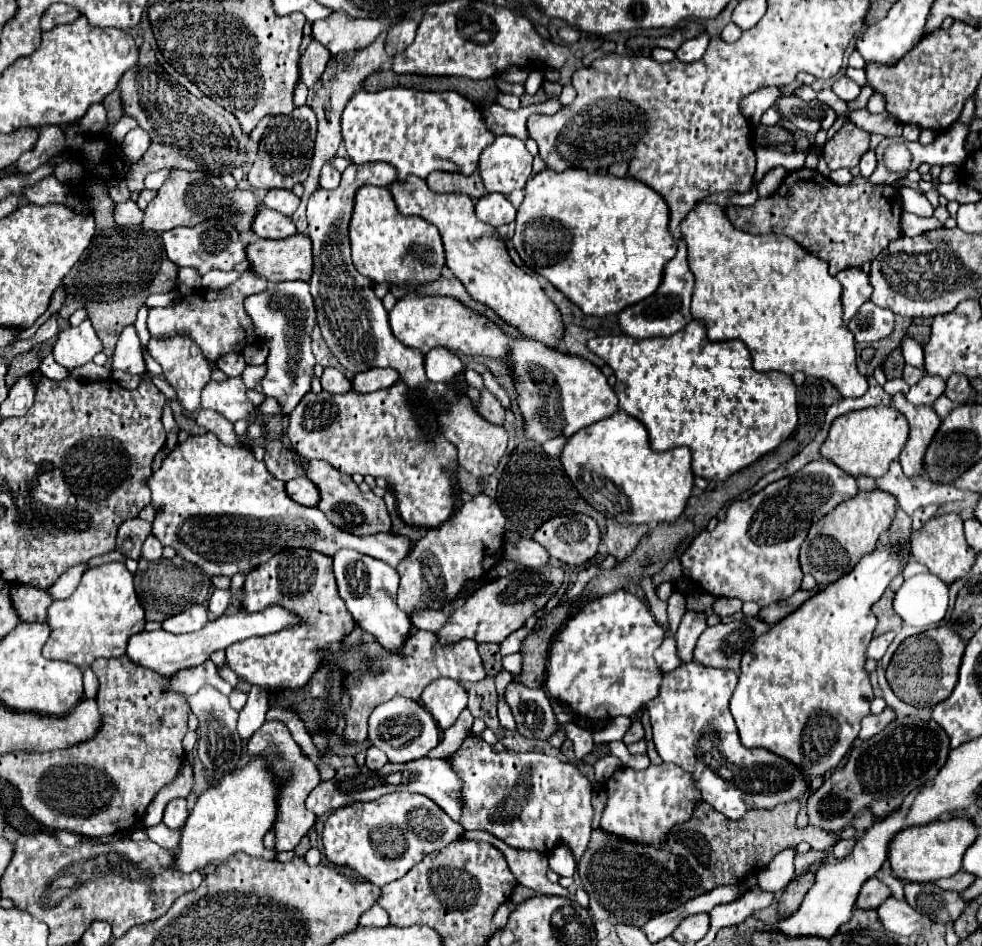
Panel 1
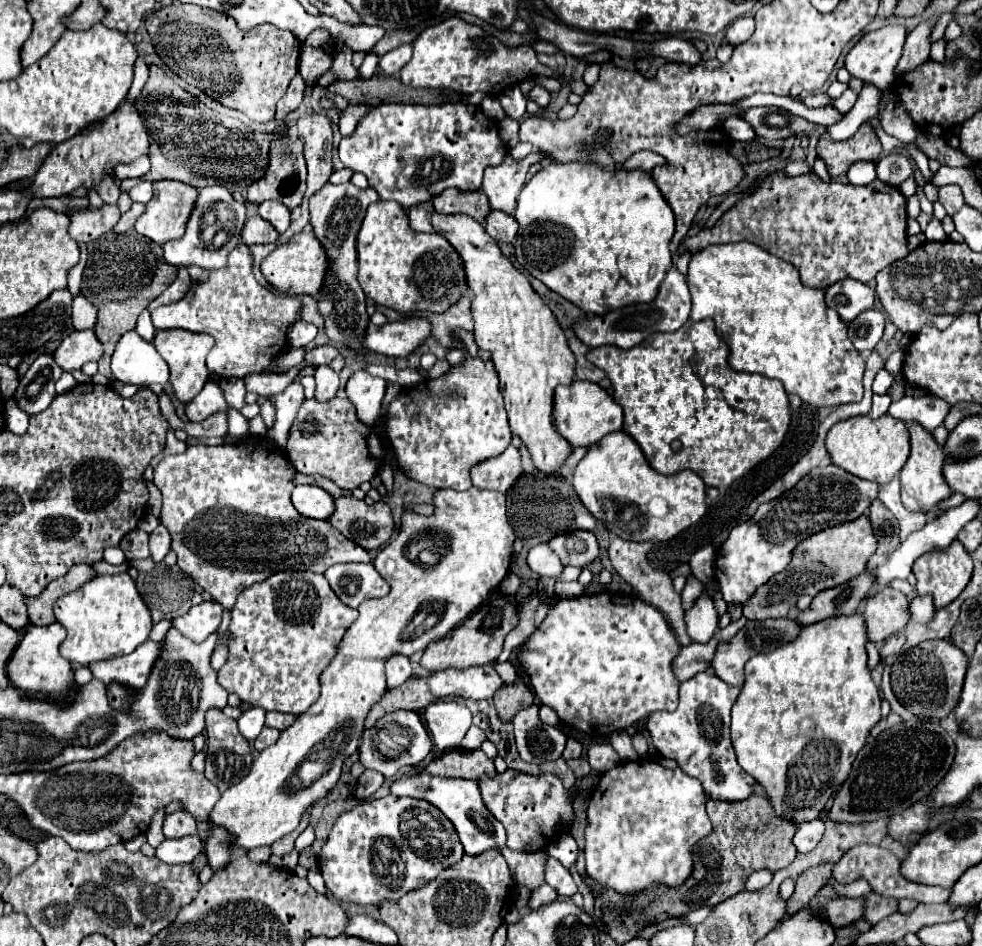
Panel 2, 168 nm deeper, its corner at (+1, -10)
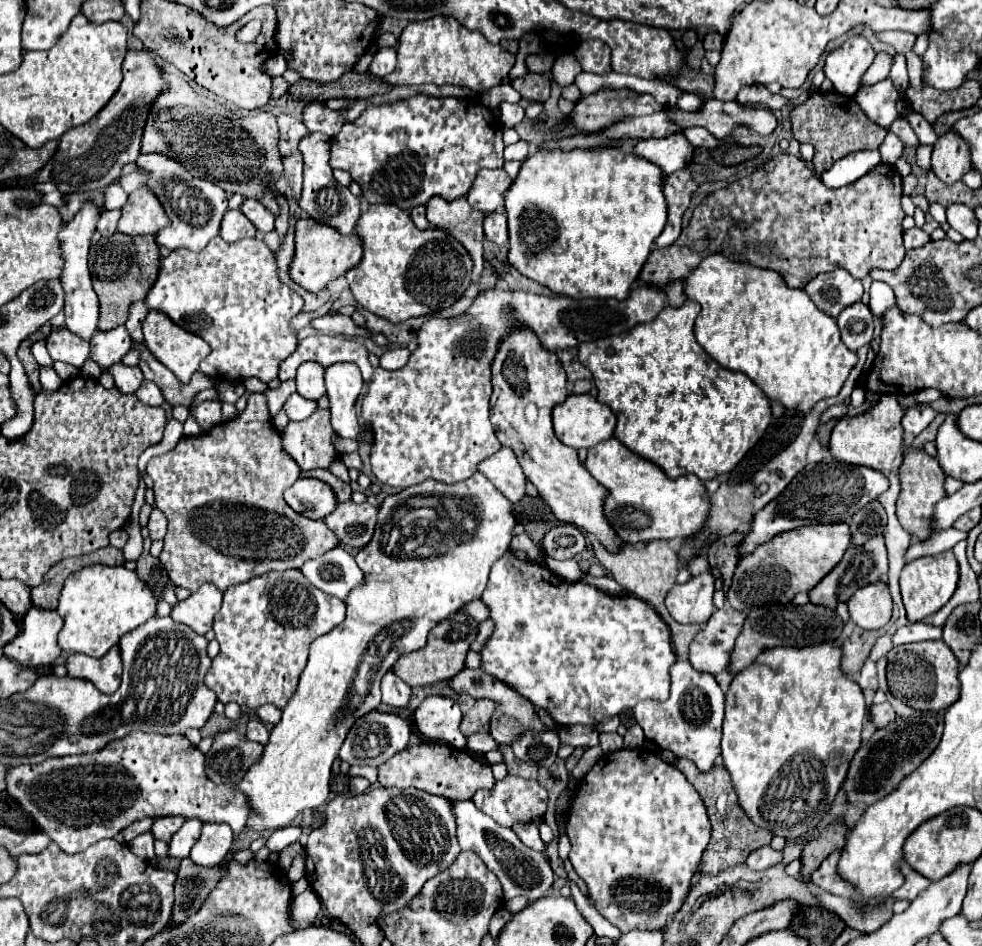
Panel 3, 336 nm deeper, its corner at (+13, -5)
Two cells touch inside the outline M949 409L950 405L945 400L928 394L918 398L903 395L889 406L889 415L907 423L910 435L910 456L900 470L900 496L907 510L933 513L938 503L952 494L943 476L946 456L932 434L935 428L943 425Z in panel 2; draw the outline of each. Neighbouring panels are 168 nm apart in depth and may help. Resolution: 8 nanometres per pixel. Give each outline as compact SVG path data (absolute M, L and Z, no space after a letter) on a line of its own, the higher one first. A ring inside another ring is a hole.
M928 394L914 398L903 395L889 406L888 413L905 423L917 422L924 430L932 432L943 425L950 405L942 398Z
M917 422L908 423L910 435L910 456L900 470L900 496L903 505L911 511L935 512L938 503L952 494L943 476L943 465L946 462L941 445L936 442L932 432L924 430Z

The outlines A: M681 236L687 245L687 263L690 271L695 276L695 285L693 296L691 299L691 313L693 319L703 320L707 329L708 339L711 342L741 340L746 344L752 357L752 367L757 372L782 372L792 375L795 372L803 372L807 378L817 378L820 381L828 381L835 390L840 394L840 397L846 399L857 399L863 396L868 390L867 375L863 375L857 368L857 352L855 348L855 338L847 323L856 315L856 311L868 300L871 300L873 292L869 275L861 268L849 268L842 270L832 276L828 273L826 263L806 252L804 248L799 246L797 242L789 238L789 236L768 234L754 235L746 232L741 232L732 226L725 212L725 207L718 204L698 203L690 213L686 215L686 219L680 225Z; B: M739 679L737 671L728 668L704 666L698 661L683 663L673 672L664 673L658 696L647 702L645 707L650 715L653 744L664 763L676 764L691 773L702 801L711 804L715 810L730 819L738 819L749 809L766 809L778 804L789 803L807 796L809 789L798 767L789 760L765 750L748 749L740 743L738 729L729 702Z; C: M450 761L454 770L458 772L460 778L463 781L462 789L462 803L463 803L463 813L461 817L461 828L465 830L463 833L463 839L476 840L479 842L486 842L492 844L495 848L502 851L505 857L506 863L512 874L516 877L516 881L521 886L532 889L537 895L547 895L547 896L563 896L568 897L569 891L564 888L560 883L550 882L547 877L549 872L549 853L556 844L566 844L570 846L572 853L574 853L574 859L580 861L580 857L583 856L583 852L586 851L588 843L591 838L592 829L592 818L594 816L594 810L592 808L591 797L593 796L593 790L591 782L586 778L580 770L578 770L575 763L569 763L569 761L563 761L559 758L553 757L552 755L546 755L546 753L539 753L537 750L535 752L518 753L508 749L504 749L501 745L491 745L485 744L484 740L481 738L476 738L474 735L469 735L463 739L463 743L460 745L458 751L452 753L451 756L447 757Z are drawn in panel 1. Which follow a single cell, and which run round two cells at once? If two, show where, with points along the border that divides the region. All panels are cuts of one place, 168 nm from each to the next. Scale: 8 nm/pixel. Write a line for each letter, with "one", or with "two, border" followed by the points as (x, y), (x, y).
A: two, border (835, 276), (835, 279), (841, 286), (842, 318), (846, 323)
B: one
C: two, border (465, 831), (469, 829), (485, 829), (512, 847), (548, 853)

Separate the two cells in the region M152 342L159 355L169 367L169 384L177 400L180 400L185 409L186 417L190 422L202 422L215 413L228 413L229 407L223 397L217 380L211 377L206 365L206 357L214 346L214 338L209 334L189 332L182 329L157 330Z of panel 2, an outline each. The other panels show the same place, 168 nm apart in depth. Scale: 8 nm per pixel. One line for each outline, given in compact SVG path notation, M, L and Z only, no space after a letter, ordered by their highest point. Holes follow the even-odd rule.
M182 329L157 330L152 342L159 355L169 367L169 384L177 400L183 405L193 400L211 379L210 372L206 365L206 357L214 346L214 338L209 334L189 332Z
M211 377L193 400L184 405L185 414L190 422L202 422L215 413L228 413L229 407L223 397L217 380Z

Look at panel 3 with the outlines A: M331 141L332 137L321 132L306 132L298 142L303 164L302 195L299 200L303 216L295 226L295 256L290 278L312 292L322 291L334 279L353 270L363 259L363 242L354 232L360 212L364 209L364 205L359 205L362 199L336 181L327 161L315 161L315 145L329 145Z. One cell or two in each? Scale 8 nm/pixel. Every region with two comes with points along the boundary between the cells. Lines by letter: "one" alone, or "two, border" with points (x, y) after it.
A: two, border (303, 215), (305, 214), (311, 218), (326, 222), (343, 233), (353, 232)

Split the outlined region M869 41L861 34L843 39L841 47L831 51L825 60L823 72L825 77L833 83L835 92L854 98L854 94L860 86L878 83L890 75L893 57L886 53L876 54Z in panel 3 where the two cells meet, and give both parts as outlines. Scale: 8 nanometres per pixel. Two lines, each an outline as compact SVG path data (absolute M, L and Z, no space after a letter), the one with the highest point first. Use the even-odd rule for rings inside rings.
M861 34L843 39L841 47L831 51L825 60L823 72L833 83L835 92L854 98L863 76L872 65L876 52Z
M876 54L872 65L869 66L865 76L863 76L861 86L878 83L879 81L886 79L886 77L889 77L892 61L893 57L890 57L889 54Z

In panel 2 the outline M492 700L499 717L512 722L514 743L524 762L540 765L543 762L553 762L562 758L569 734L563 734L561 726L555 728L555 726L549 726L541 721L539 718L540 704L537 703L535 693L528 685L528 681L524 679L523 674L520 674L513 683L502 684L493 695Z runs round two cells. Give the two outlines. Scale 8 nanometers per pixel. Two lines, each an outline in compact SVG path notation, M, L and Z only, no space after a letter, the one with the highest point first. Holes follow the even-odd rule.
M520 674L513 683L504 683L493 695L493 703L497 708L497 713L502 720L511 721L513 715L522 708L529 707L537 702L533 689Z
M536 702L518 710L511 720L519 756L524 762L537 765L562 758L569 737L569 734L561 732L561 726L555 728L541 721L539 705Z

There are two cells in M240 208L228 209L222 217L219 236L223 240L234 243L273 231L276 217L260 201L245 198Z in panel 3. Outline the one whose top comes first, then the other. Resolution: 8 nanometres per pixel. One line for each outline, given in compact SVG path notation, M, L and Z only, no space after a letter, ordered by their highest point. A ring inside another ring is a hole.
M245 198L240 208L245 217L253 223L259 235L273 231L276 217L260 201Z
M231 210L225 212L222 217L219 236L228 243L234 243L240 239L256 237L258 231L253 223L245 217L241 210Z

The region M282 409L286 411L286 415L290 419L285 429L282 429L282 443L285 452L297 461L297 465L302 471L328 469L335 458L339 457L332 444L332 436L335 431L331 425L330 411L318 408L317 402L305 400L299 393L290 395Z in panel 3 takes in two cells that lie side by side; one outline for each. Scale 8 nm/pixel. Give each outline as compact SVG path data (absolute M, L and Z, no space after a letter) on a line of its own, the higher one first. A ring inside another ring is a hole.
M293 393L282 409L286 411L290 421L298 422L312 417L313 413L318 411L318 406L317 402L305 400L299 393Z
M318 408L312 417L305 421L290 421L282 429L283 448L302 471L328 469L339 457L332 444L334 434L330 411Z

